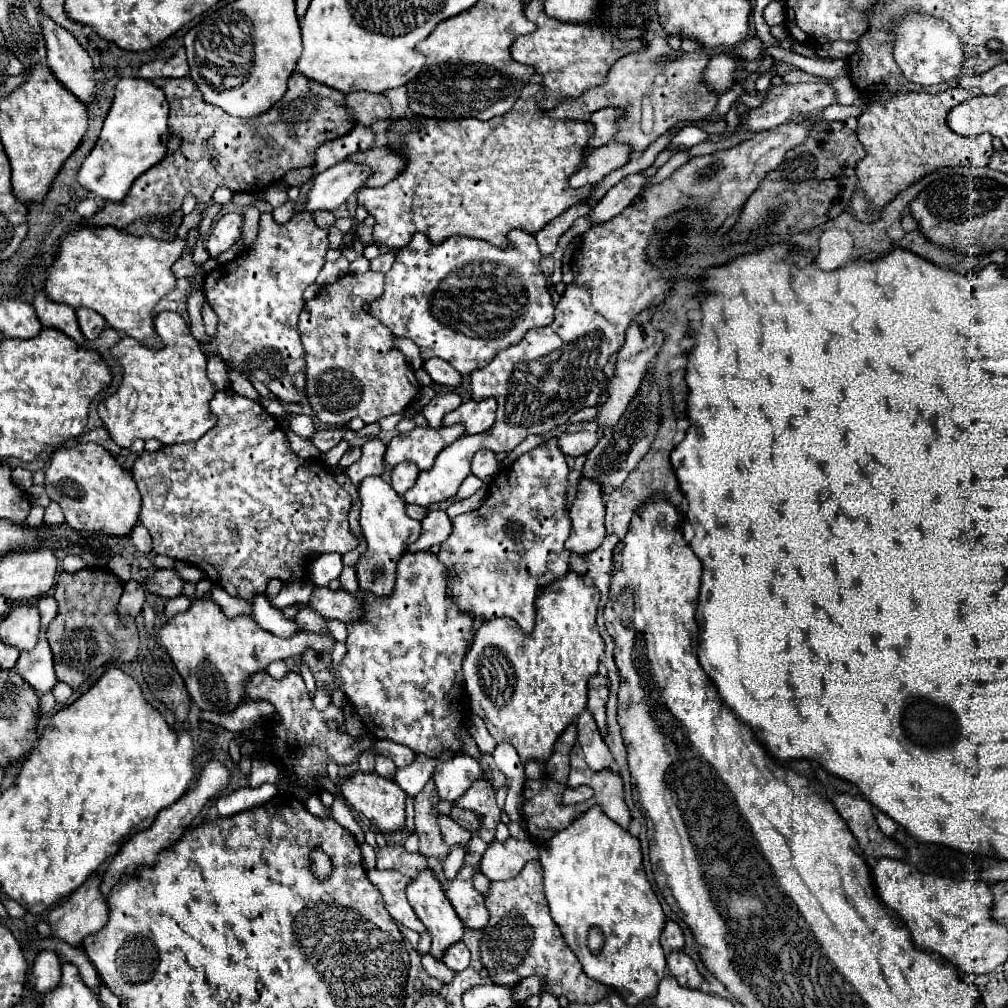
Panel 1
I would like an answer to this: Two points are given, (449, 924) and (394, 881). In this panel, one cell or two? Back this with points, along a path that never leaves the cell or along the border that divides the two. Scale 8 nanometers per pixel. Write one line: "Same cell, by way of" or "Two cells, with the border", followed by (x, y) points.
Two cells, with the border (410, 880), (406, 885), (406, 897), (417, 918), (425, 925), (426, 931)

